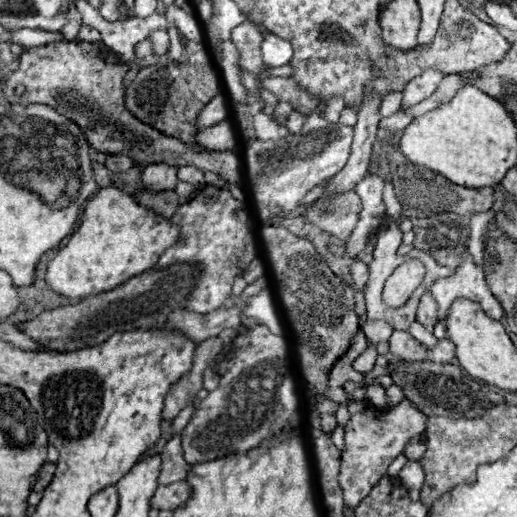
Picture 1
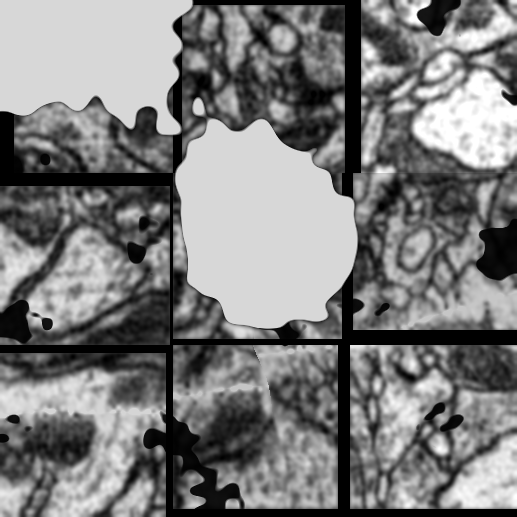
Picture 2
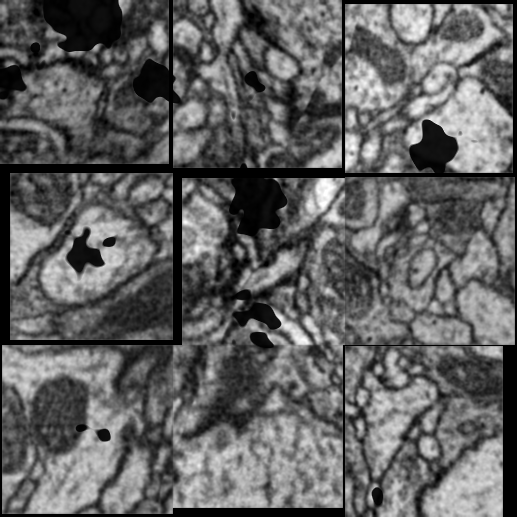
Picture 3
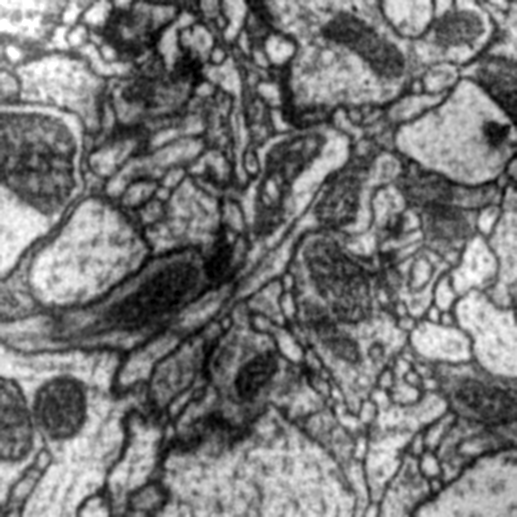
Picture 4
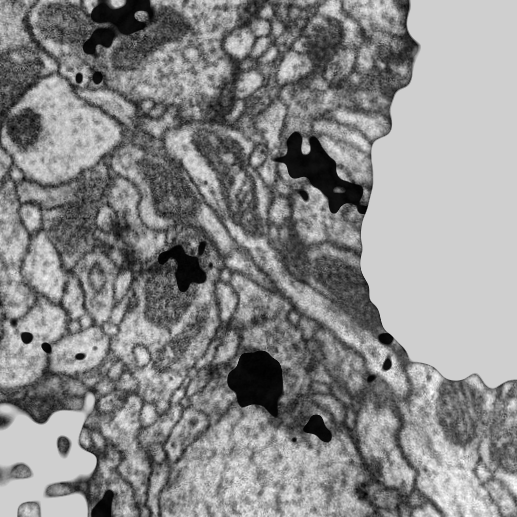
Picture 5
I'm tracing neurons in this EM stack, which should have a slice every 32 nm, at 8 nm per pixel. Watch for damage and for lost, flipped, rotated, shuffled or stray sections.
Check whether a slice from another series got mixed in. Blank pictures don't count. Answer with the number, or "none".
none

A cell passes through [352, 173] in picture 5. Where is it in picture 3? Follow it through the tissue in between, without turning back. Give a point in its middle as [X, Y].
[182, 149]

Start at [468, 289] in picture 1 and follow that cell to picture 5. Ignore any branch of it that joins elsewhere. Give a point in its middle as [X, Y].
[42, 269]

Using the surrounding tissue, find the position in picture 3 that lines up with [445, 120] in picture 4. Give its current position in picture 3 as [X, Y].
[447, 117]

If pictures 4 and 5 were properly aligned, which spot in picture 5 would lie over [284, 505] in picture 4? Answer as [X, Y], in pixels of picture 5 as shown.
[231, 499]

